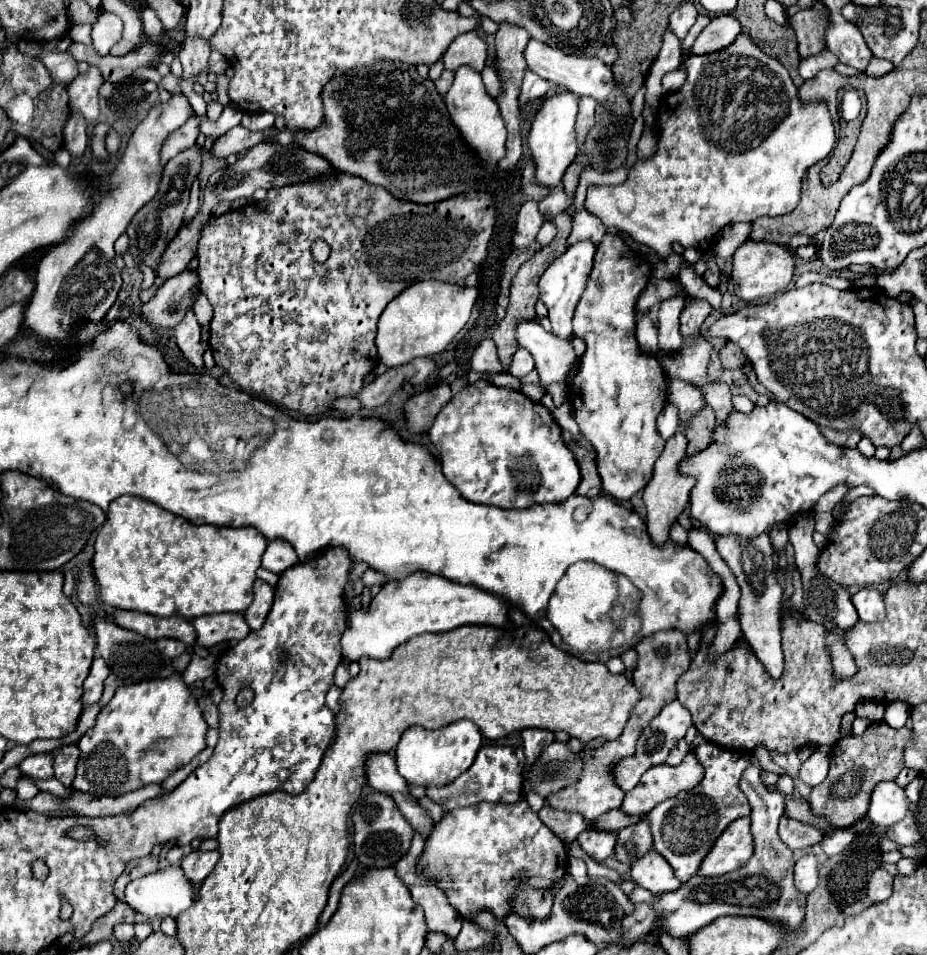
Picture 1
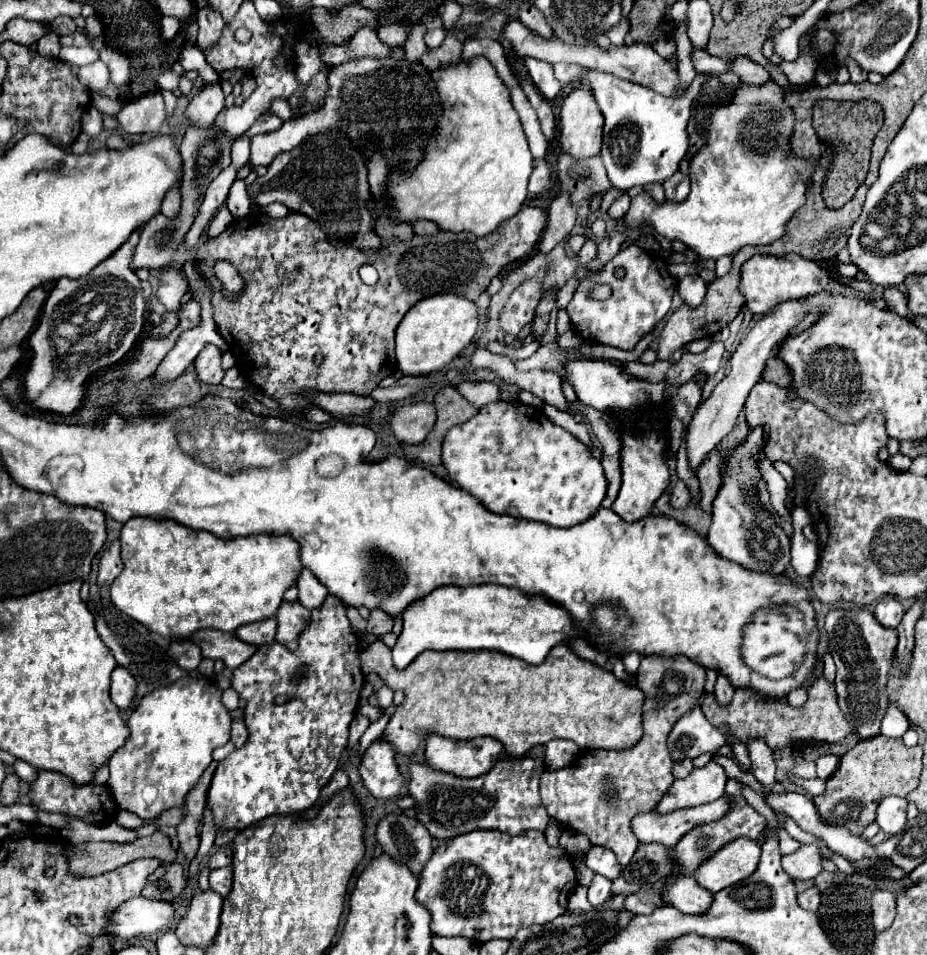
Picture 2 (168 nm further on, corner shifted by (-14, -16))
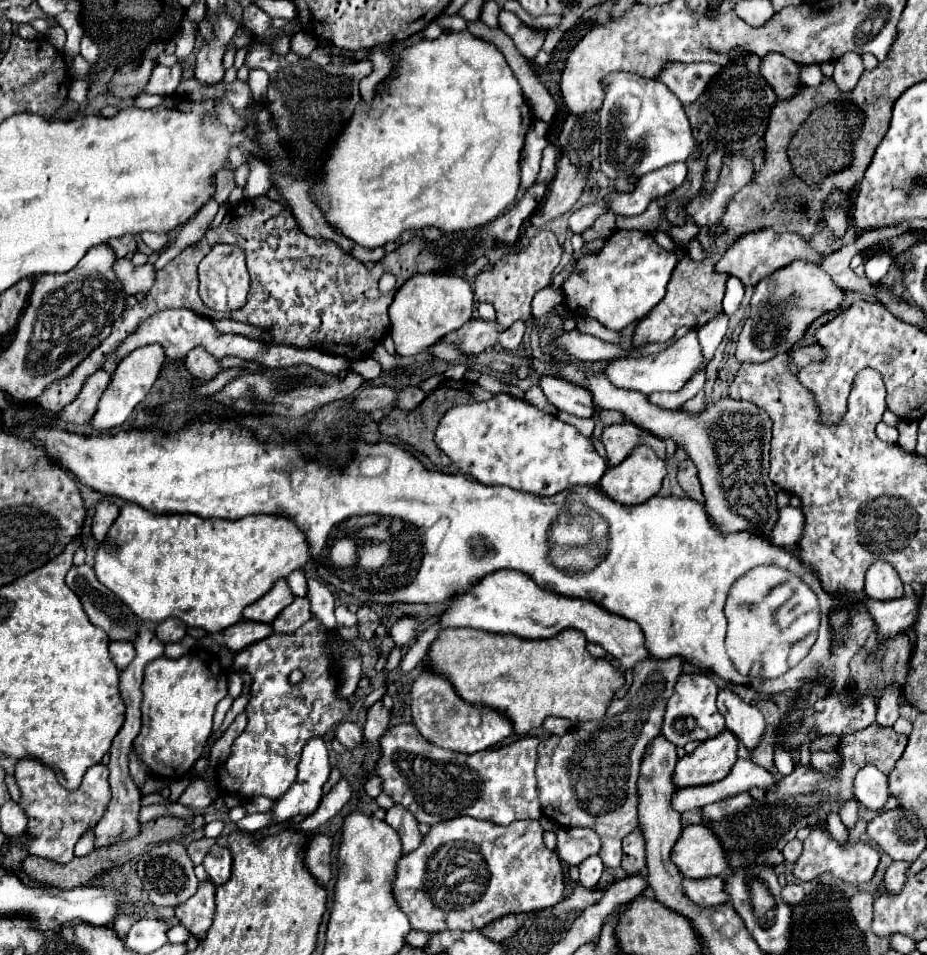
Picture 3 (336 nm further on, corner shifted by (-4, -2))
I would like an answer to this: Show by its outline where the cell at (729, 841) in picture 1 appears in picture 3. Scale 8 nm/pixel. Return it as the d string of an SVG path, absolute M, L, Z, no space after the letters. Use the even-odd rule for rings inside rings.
M685 826L671 850L671 860L683 878L709 878L721 874L729 864L711 828Z

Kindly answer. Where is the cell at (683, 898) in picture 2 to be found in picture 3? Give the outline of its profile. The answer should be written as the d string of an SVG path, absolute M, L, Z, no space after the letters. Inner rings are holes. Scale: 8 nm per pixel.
M725 874L711 876L711 878L701 878L701 880L683 880L683 890L685 894L697 902L697 906L703 908L717 908L729 904L729 896L725 894Z

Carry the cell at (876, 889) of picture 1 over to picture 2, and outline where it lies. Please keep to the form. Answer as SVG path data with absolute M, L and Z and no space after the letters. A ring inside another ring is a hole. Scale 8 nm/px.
M875 890L871 910L873 910L873 926L877 930L889 928L895 918L895 894L887 890Z

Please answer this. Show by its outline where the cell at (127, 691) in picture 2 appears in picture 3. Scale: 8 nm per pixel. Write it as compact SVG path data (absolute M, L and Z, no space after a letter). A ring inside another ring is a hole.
M111 642L109 644L109 654L111 654L111 660L115 662L115 666L119 670L123 670L135 656L135 648L131 642Z

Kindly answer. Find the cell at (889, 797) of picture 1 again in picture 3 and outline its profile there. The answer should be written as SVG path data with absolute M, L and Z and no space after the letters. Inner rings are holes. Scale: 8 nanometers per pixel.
M865 766L857 772L853 782L855 798L869 810L881 810L889 798L887 776L877 766Z

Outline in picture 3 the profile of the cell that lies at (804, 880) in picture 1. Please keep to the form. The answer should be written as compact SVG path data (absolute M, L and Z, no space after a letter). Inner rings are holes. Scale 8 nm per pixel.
M787 884L783 890L781 890L781 898L783 902L787 902L789 906L797 906L803 898L805 898L805 892L799 884Z

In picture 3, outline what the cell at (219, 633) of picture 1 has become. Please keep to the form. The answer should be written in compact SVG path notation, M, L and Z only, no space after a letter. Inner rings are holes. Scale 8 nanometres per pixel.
M283 578L281 582L277 582L277 586L273 586L273 590L269 590L269 594L265 594L265 598L259 598L257 602L253 602L253 606L247 606L243 610L243 618L271 624L273 618L277 618L277 614L285 606L289 606L289 602L293 602L293 598L295 594L291 592L287 578Z

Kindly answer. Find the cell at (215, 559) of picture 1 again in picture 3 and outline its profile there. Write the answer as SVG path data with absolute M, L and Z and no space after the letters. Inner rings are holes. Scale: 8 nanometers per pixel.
M127 502L121 508L113 526L109 528L109 532L105 536L105 542L101 546L97 546L93 568L95 568L97 580L103 586L107 586L113 594L117 594L129 606L129 610L133 610L133 614L137 614L137 618L147 620L147 622L161 622L161 620L173 616L173 618L183 620L189 626L203 628L207 632L221 632L221 630L233 626L235 622L239 622L243 618L245 606L249 606L255 600L259 600L261 596L265 596L279 578L285 578L293 570L303 568L303 564L307 562L307 556L309 556L307 550L309 550L309 544L307 544L305 536L301 534L301 530L297 526L293 526L293 522L289 518L283 518L283 516L245 516L241 520L205 520L205 518L199 518L195 514L153 514L145 508L141 508L139 504Z

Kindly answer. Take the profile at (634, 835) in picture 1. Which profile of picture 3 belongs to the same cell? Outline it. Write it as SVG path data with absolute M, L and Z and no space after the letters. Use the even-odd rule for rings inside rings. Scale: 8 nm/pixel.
M639 828L623 838L623 864L621 866L629 876L645 870L645 842Z

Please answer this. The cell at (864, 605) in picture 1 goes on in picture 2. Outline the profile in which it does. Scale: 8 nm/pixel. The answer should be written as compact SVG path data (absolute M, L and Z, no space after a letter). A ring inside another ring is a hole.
M883 598L877 602L873 614L875 614L877 622L883 624L883 628L897 628L905 610L897 598Z

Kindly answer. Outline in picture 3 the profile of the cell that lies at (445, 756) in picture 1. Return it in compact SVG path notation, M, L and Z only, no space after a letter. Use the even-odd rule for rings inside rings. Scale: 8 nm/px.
M427 666L413 682L409 696L415 726L425 740L441 748L473 754L495 746L513 732L513 722L509 722L509 718L497 714L497 710L489 710L489 706L469 706L467 702L461 702L461 698L457 698L457 692L453 692L453 684L447 682L443 674L431 672Z

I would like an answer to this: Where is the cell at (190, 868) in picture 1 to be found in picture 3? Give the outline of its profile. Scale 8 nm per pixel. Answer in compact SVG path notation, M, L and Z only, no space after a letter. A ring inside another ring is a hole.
M215 844L203 860L203 866L205 866L205 870L211 876L215 886L225 884L231 878L231 864L233 864L233 858L231 858L229 848L219 846L219 844Z

